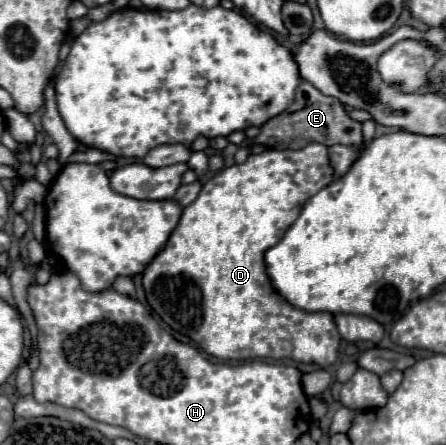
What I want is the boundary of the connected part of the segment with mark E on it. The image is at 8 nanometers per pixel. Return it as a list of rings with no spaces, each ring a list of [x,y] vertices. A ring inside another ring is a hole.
[[[299,86],[295,102],[287,108],[287,112],[265,122],[265,126],[261,126],[261,134],[253,142],[265,144],[267,148],[277,148],[277,150],[285,150],[285,148],[297,150],[309,142],[321,142],[325,146],[363,144],[363,138],[361,138],[361,124],[353,122],[347,116],[343,104],[337,98],[323,96],[315,86],[309,86],[309,88]]]

